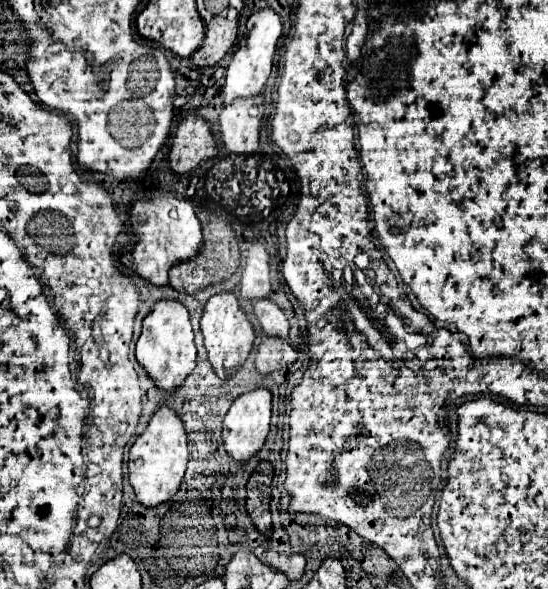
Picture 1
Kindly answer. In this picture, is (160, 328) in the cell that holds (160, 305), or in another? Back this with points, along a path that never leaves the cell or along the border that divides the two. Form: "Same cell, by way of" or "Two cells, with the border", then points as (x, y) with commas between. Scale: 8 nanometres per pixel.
Same cell, by way of (159, 317)

